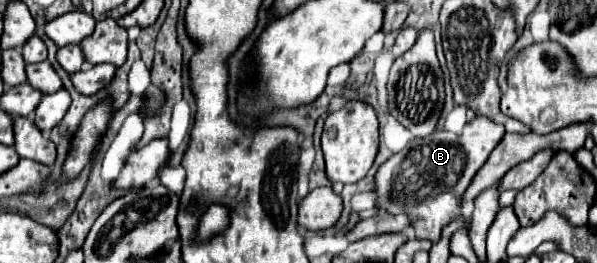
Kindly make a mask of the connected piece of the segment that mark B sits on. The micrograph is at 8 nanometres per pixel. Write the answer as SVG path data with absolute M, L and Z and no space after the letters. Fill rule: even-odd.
M476 116L464 126L462 134L432 132L426 138L414 138L402 152L390 156L378 168L374 176L378 210L410 214L414 218L414 236L438 242L442 226L462 216L462 194L502 136L504 126L490 122L486 116Z

